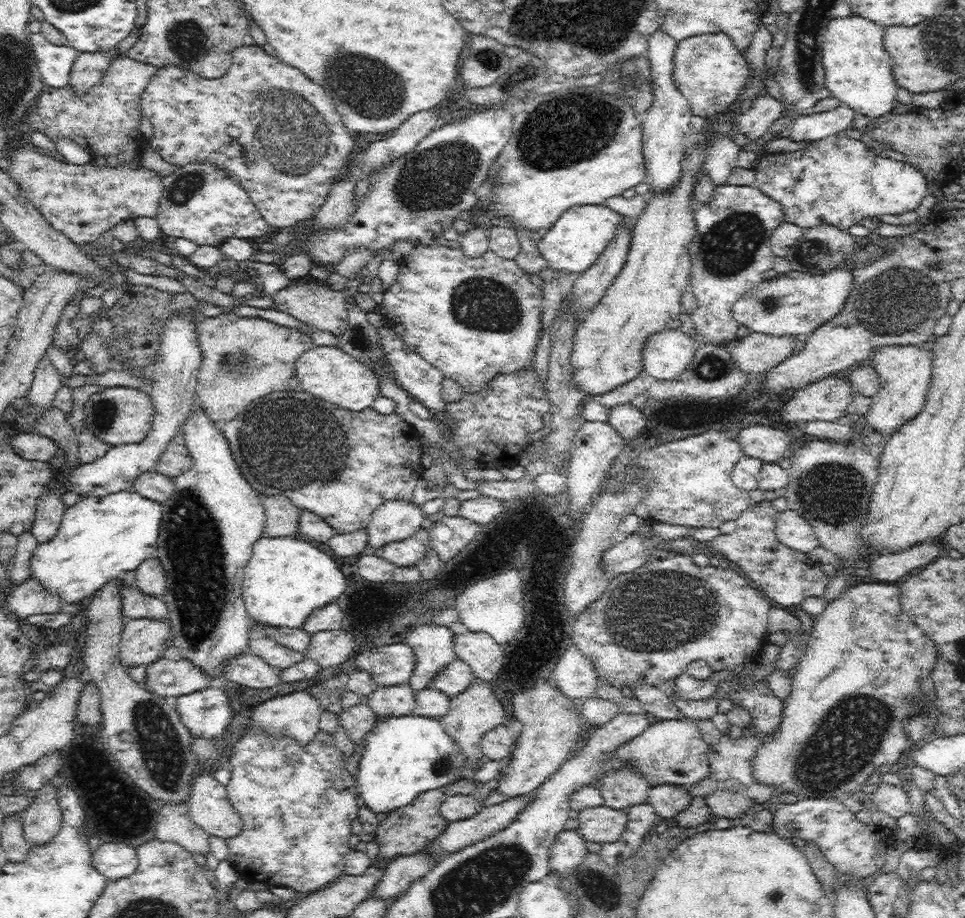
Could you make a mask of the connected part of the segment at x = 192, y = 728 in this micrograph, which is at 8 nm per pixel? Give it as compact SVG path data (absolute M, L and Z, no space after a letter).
M224 688L204 690L176 697L177 712L192 736L216 740L234 718L234 706Z

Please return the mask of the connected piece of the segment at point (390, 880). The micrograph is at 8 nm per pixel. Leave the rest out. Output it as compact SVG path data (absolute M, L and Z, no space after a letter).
M420 852L414 855L400 855L387 865L384 869L382 878L378 885L376 885L374 895L379 896L385 901L390 901L400 897L412 882L416 882L419 878L422 878L425 874L430 872L430 869L437 863L440 858L433 858L430 853Z

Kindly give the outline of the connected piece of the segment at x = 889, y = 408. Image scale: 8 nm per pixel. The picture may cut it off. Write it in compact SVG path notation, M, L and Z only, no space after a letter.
M878 346L870 356L872 367L878 372L881 387L871 396L872 403L867 412L867 420L875 432L884 436L904 426L922 408L930 386L933 354L921 346Z

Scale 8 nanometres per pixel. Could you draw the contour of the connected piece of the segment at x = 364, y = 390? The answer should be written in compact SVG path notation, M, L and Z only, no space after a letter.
M314 346L296 360L295 368L299 390L312 393L322 400L351 411L366 410L372 407L375 398L381 396L378 387L380 381L376 373L338 347Z

